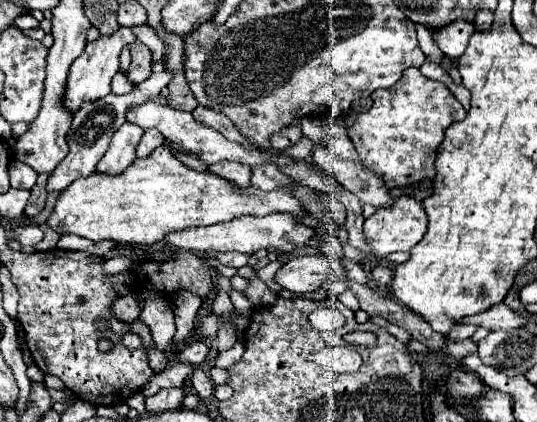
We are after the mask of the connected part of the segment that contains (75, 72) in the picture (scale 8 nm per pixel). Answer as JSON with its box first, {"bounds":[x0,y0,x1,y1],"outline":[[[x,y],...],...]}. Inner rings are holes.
{"bounds":[63,26,135,112],"outline":[[[123,26],[111,34],[101,34],[93,42],[87,42],[83,54],[71,64],[69,78],[67,78],[67,90],[65,90],[63,98],[65,98],[65,106],[71,112],[75,112],[81,102],[97,100],[111,92],[111,78],[119,72],[119,54],[131,42],[135,42],[135,36],[129,28],[123,28]]]}

